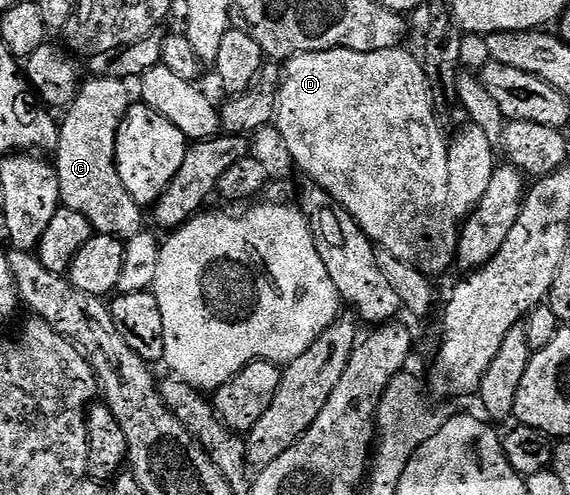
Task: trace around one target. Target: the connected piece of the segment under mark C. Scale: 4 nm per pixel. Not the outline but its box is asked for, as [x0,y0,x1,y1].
[54,76,145,239]

